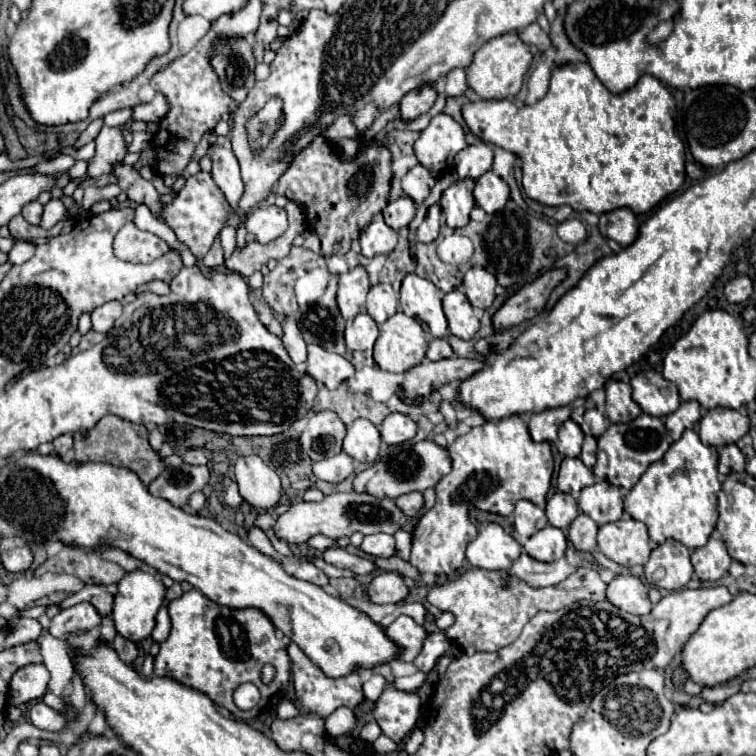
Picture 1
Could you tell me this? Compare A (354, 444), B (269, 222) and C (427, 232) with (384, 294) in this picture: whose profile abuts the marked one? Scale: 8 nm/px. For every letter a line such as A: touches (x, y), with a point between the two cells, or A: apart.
A: apart
B: apart
C: apart

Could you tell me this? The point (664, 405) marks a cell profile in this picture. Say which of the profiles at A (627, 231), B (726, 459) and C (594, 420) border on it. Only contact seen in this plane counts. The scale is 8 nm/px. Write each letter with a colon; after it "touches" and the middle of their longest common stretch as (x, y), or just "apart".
A: apart
B: apart
C: apart

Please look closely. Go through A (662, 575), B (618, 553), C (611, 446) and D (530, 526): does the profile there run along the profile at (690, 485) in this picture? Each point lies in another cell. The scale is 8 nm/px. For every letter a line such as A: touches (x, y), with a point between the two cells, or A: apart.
A: touches (677, 541)
B: touches (643, 523)
C: touches (649, 466)
D: apart

